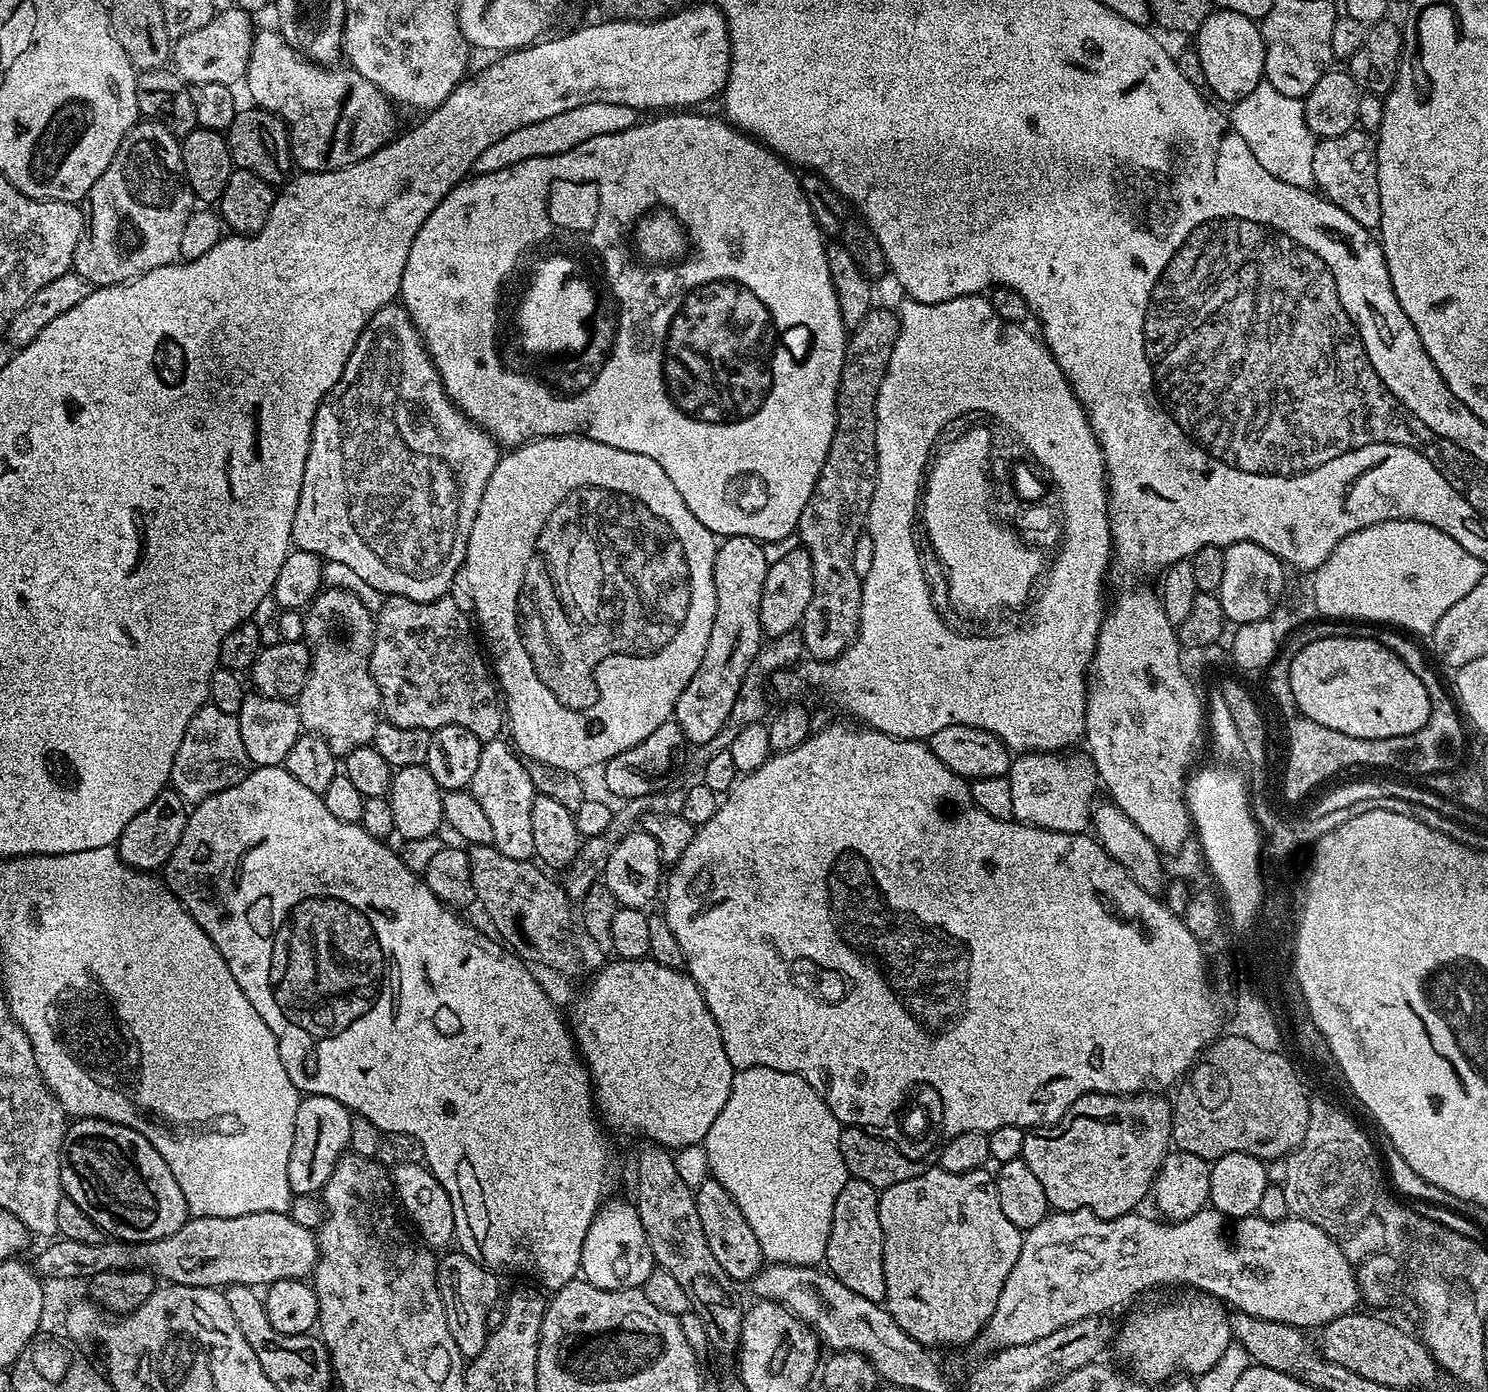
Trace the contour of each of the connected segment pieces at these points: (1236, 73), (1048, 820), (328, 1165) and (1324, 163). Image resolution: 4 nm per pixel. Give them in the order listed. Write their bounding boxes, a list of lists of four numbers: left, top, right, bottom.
[[1194,10,1264,101],[1007,751,1098,833],[286,1094,351,1196],[1312,126,1382,230]]

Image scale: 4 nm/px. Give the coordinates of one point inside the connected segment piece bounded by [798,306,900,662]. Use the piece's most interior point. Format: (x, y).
(830, 524)

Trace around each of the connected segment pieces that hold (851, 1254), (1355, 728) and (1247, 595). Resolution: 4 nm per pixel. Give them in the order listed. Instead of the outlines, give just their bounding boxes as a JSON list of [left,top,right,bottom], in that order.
[[824,1179,886,1304],[1290,634,1430,738],[1218,540,1285,625]]

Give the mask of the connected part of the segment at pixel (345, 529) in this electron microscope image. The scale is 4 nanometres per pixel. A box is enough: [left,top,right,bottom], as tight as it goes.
[292,302,498,602]

